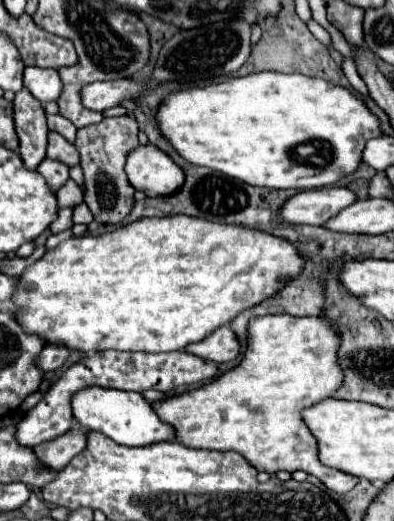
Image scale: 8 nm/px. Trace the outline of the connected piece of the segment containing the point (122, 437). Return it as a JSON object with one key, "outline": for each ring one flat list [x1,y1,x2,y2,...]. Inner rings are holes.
{"outline":[[102,387,82,389,72,399,72,413,84,429,104,433,106,437,110,437,112,441,120,445,146,447,146,445,154,445,162,441,176,441,174,427,164,423,154,413,152,403,148,403,136,391,118,391,118,389,102,389]]}

